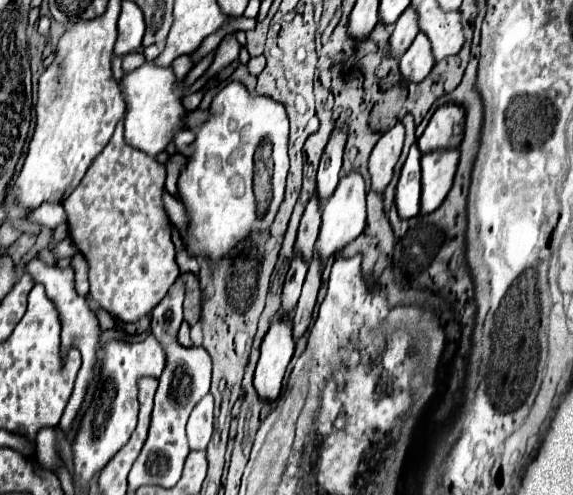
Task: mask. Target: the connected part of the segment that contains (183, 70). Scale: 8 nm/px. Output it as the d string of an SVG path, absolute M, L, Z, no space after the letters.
M181 55L173 61L173 71L175 71L177 79L183 79L193 67L195 67L195 61L193 61L191 55Z

